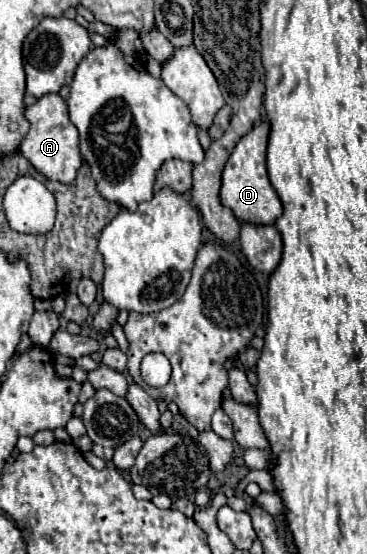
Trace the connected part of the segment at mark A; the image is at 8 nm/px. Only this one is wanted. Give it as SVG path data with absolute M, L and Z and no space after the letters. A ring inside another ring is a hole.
M44 95L34 105L26 107L26 119L30 121L30 131L20 143L20 153L50 181L72 183L80 165L84 163L80 153L78 131L68 117L68 105L60 95Z

